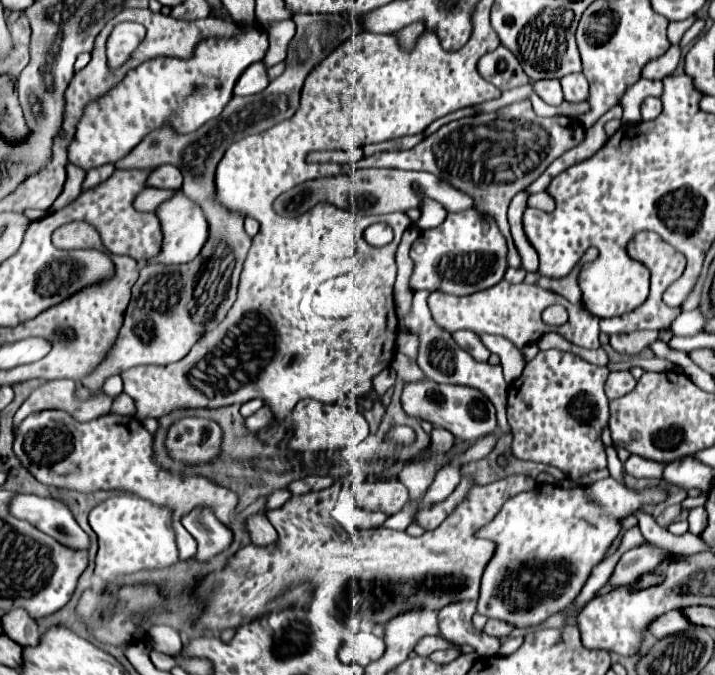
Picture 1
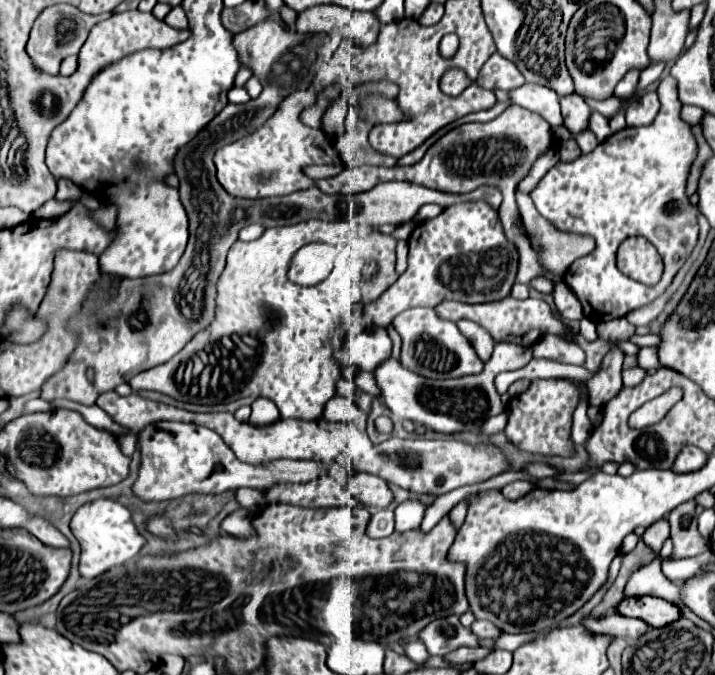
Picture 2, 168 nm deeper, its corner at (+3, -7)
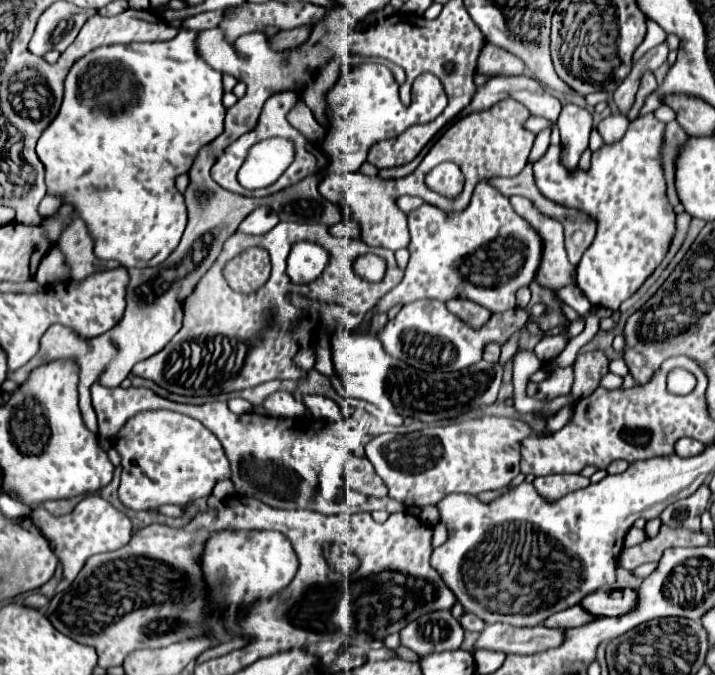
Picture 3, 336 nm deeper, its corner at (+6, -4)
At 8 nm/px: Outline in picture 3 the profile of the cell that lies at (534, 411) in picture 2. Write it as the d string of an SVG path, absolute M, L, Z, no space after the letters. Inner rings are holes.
M545 367L547 379L541 383L527 383L527 395L535 399L555 399L567 395L573 385L573 367Z

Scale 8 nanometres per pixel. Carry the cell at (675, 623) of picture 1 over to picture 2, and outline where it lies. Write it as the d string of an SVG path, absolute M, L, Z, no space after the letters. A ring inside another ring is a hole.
M614 614L606 618L584 618L582 624L596 634L608 634L614 638L624 638L628 642L636 642L640 634L646 634L650 630L644 620L624 618L622 614Z

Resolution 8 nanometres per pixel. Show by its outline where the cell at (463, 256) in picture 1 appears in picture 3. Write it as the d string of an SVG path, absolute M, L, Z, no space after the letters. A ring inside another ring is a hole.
M489 181L477 183L471 203L463 213L447 217L444 211L424 203L417 210L407 214L407 217L411 233L411 259L405 269L405 277L393 291L389 291L379 301L379 305L373 311L389 311L397 303L405 305L417 299L439 299L445 303L453 297L463 297L487 307L491 313L501 313L515 307L517 289L531 285L533 275L541 265L541 235L537 235L537 231L533 231L533 227L529 227L525 219L519 219L519 215L513 211L509 203L509 197L495 191L495 187Z

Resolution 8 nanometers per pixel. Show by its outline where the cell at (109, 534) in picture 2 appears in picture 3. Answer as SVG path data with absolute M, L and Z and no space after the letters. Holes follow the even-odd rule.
M87 495L85 499L77 503L77 507L71 513L61 515L61 517L51 515L43 507L33 507L31 519L37 523L37 527L41 529L41 533L53 547L53 553L57 555L59 563L63 565L65 581L73 581L91 555L115 551L127 545L131 539L131 521L127 519L127 515L117 511L113 505L109 505L99 495Z

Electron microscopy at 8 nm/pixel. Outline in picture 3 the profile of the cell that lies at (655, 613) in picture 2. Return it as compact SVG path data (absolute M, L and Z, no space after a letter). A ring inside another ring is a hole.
M599 589L587 595L579 605L595 617L617 617L625 615L635 607L637 591L633 589Z

